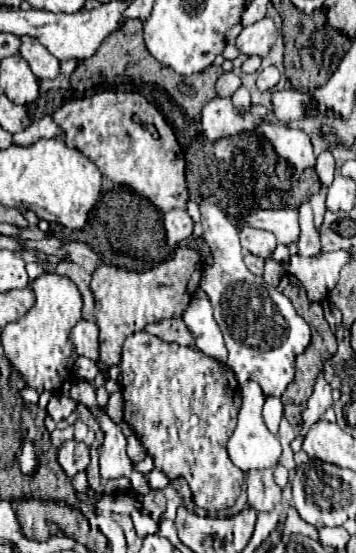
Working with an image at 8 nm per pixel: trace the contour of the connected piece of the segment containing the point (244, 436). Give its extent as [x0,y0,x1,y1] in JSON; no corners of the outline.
[228,381,282,471]

